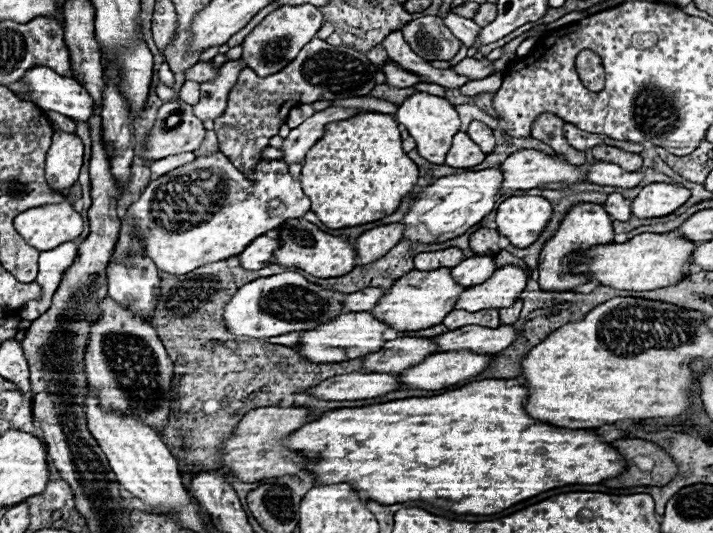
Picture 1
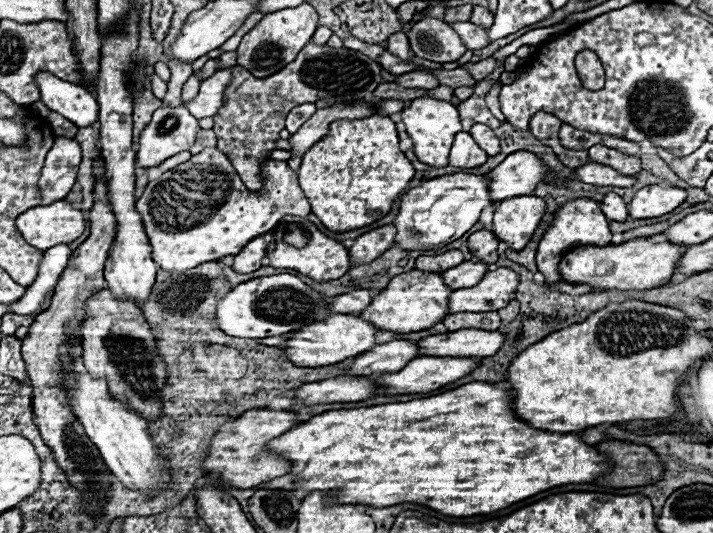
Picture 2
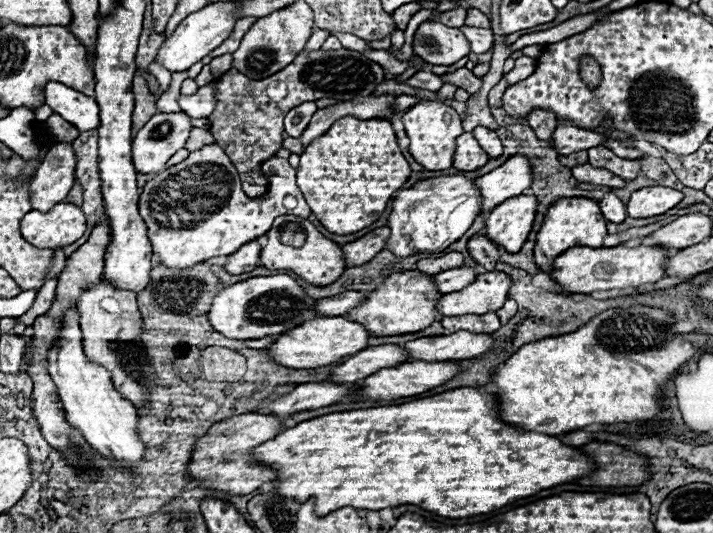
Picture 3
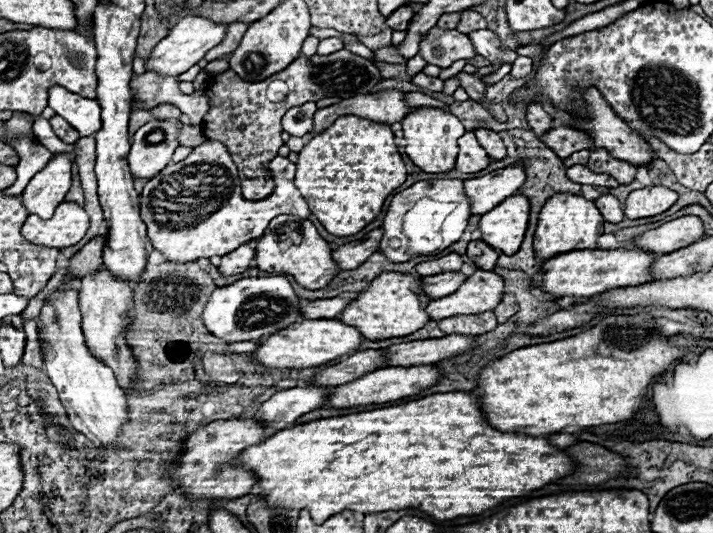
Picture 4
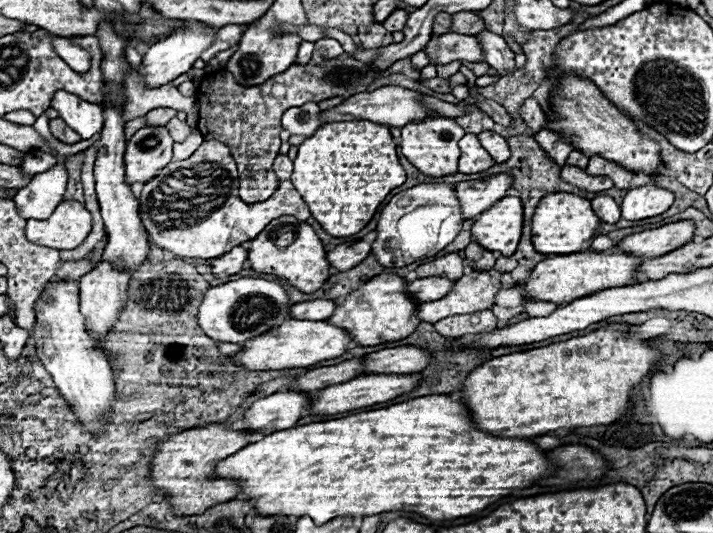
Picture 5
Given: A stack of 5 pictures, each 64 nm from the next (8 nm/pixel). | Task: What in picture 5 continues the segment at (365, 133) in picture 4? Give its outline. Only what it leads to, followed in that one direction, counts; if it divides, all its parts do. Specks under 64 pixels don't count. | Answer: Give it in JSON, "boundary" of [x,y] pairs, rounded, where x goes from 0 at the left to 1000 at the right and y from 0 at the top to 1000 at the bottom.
{"boundary":[[[516,225],[463,229],[429,259],[412,300],[410,345],[424,364],[438,405],[468,447],[502,439],[527,402],[539,371],[569,341],[547,240]]]}

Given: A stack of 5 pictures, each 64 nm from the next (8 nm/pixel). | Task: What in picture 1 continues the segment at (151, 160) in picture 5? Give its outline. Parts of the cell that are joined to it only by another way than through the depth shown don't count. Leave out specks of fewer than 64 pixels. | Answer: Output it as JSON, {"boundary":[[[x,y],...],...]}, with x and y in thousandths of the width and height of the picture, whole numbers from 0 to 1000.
{"boundary":[[[255,188],[233,191],[222,206],[216,240],[205,266],[202,296],[216,304],[233,293],[272,285],[275,278],[281,278],[286,255],[286,229],[272,218],[266,195]]]}

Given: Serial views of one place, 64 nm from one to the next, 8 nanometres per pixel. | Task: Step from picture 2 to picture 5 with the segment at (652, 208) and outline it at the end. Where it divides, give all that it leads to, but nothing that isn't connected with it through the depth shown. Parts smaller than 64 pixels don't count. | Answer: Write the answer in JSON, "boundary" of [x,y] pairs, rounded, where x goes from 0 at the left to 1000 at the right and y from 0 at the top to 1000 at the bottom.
{"boundary":[[[917,345],[886,353],[872,379],[872,409],[878,413],[903,413],[914,405],[926,405],[945,379],[945,364],[923,353]]]}

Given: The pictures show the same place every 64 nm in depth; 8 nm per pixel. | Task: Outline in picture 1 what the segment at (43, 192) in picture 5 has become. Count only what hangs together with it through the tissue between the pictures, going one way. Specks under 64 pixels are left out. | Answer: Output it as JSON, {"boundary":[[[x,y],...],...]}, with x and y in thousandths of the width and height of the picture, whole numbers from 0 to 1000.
{"boundary":[[[76,248],[73,274],[65,289],[65,338],[70,353],[95,356],[112,326],[118,270],[107,251]]]}

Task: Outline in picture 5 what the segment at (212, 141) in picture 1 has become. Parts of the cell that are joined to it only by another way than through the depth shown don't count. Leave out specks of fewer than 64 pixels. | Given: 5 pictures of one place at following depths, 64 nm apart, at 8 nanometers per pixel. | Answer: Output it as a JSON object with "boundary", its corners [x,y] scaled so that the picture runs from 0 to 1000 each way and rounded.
{"boundary":[[[238,225],[236,229],[236,244],[241,248],[241,259],[244,259],[244,266],[258,266],[266,251],[269,251],[269,244],[266,244],[266,236],[261,233],[261,229],[255,229],[255,225]]]}

